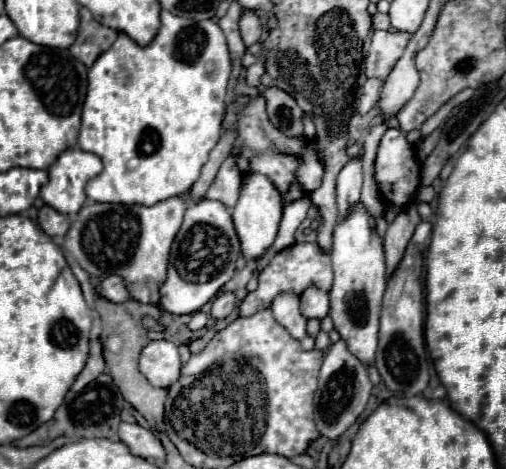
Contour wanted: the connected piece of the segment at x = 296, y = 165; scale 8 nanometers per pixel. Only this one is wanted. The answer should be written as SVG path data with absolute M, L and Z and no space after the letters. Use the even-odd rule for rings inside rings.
M238 97L224 117L222 127L236 127L238 139L236 147L242 147L238 157L238 167L242 169L244 177L248 173L262 173L266 175L282 193L284 201L290 203L294 199L300 199L308 193L312 193L324 175L324 167L316 155L316 143L306 139L288 139L284 133L280 133L266 117L266 101L264 97Z

